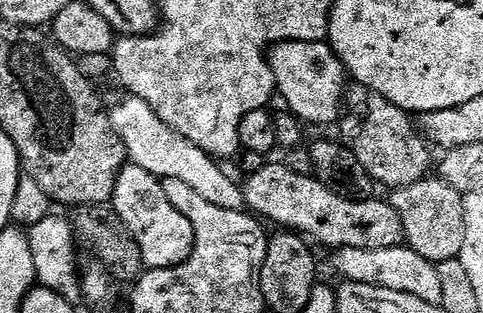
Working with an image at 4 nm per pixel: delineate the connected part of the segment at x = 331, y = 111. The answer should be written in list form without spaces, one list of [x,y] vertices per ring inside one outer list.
[[[327,41],[277,42],[271,47],[268,62],[274,72],[276,94],[284,97],[283,105],[301,122],[312,127],[341,121],[342,103],[346,98],[346,71]]]

